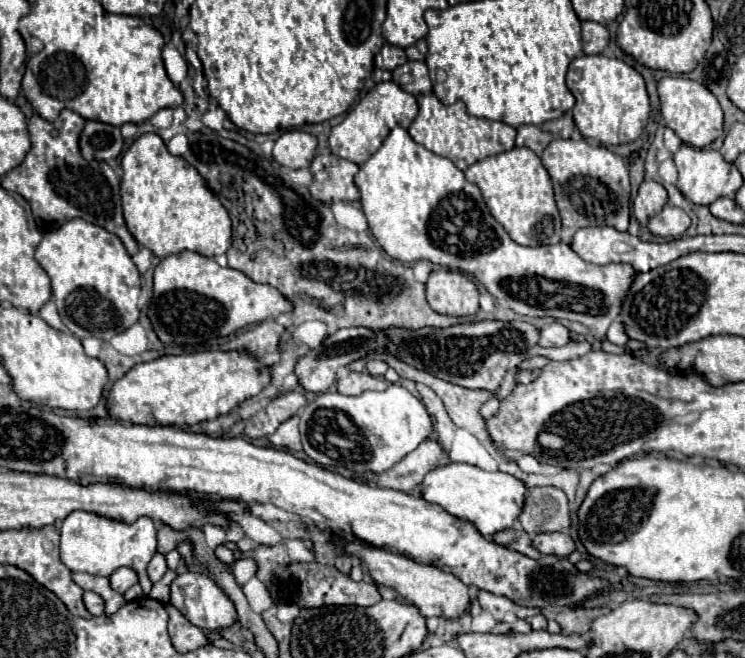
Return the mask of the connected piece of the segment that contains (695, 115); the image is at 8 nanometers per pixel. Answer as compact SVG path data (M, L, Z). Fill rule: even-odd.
M663 77L657 83L657 91L659 91L661 115L665 119L665 125L673 129L685 145L703 149L723 135L723 111L715 95L705 85L683 77Z

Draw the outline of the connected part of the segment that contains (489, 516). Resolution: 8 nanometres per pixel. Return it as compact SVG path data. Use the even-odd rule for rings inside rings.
M447 463L431 469L421 481L421 497L429 503L441 505L453 517L471 523L483 537L515 527L517 515L523 507L525 485L509 473L489 473L467 463Z

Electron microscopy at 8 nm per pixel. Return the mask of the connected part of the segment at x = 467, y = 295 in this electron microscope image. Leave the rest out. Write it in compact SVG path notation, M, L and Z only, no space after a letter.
M435 269L427 281L427 301L433 311L451 317L469 317L479 311L479 291L459 271Z

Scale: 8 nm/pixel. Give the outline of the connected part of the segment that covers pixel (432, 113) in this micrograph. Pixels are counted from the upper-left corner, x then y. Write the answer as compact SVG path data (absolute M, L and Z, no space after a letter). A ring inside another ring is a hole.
M419 95L419 115L415 117L413 125L409 127L409 135L413 137L415 143L423 145L425 149L451 159L461 171L471 167L473 163L499 155L505 151L511 151L515 147L515 127L503 123L503 121L489 121L489 119L479 119L471 117L465 109L463 101L457 101L453 105L443 105L439 99L431 95Z

